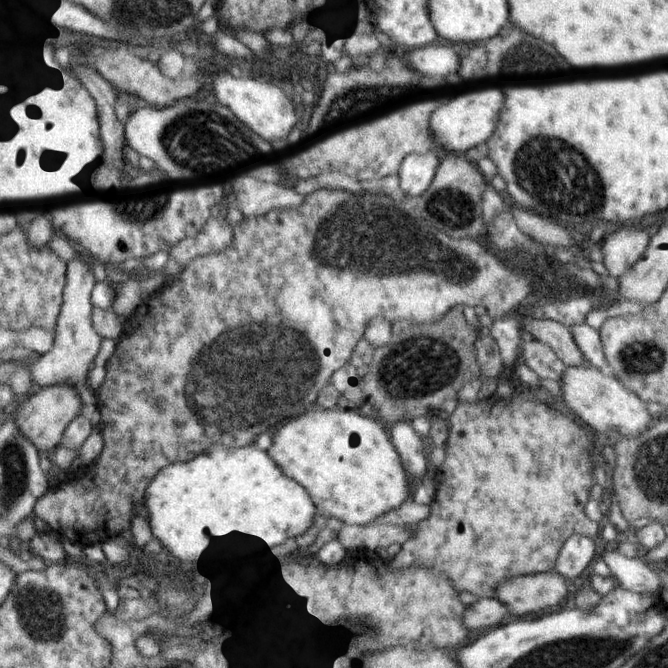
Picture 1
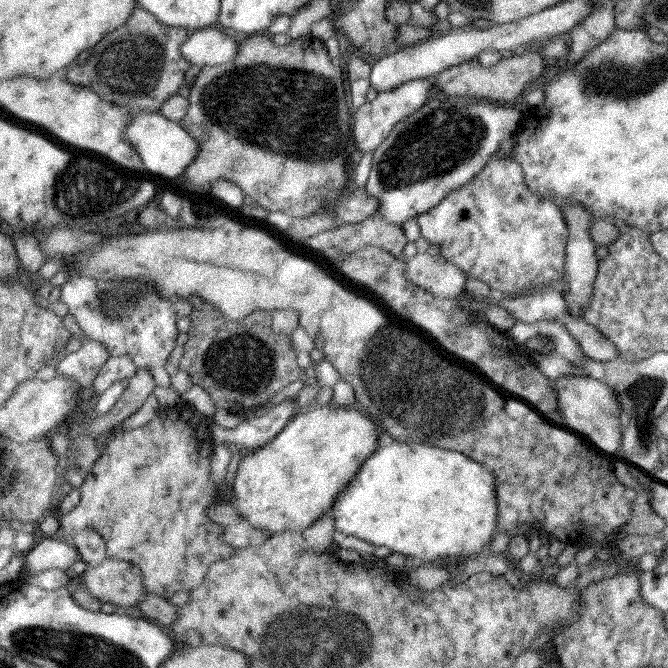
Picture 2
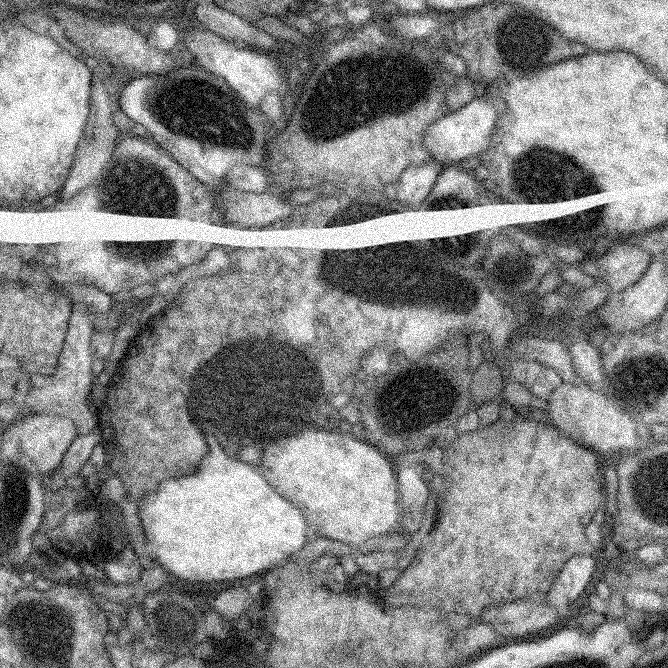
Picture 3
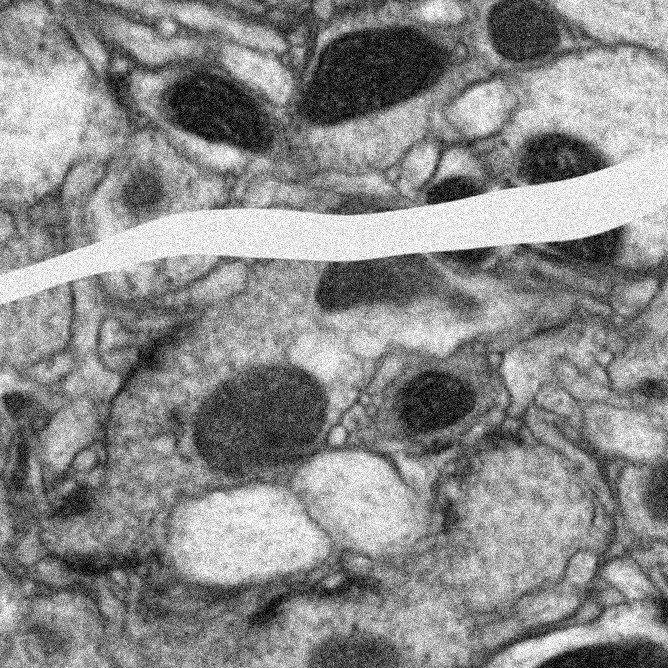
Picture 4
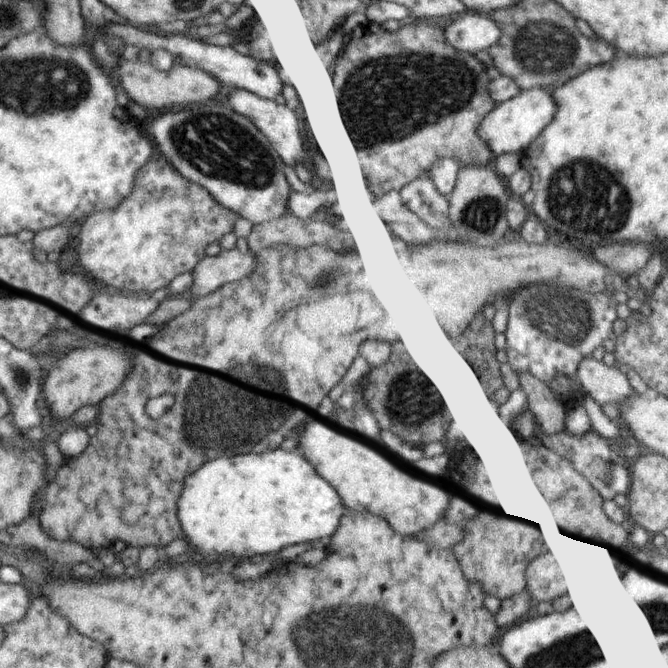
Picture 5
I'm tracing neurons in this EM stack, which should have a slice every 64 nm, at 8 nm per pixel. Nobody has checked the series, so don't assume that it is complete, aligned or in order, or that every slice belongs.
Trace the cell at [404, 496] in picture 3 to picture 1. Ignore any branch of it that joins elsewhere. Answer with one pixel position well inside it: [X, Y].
[411, 445]

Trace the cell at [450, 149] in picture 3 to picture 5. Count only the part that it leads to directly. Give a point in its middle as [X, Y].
[513, 125]

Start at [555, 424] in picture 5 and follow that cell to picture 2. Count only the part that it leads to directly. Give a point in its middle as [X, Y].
[140, 387]

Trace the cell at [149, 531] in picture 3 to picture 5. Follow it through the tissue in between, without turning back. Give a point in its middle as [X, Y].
[249, 504]

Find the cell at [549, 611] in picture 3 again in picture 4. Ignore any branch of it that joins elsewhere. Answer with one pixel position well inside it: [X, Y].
[548, 606]

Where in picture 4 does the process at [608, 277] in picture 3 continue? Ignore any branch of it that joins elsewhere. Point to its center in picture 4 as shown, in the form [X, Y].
[637, 296]

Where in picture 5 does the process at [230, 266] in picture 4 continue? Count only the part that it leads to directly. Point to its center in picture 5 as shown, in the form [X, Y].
[229, 267]

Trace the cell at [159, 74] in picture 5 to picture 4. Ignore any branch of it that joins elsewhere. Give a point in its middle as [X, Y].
[143, 41]

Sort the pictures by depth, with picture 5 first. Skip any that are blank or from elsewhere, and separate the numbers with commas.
5, 2, 4, 1, 3

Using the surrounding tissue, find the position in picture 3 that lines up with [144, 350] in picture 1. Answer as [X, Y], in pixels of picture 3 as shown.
[147, 369]

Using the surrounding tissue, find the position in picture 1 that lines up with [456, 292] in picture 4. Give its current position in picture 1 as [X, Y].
[449, 255]

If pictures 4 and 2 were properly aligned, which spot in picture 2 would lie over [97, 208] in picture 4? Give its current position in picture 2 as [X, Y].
[562, 233]

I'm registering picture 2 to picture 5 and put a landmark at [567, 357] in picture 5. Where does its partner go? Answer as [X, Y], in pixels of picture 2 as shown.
[110, 342]

